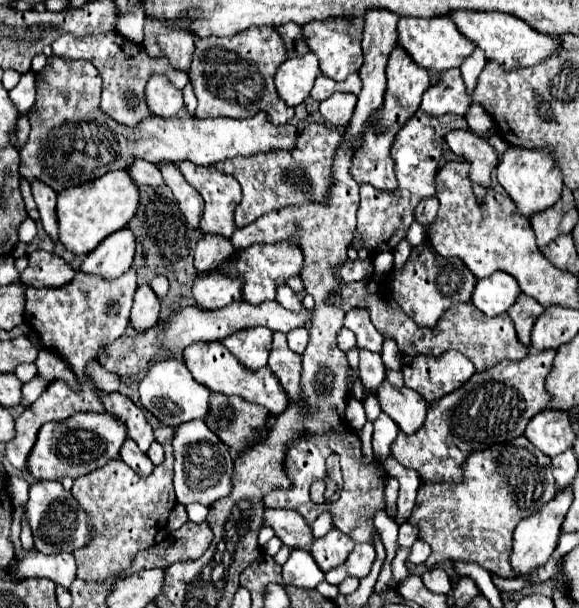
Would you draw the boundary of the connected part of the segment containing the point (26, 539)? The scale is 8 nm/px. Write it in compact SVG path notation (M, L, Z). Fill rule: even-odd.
M22 513L22 515L24 515L24 517L22 517L22 521L20 521L20 525L22 525L20 543L22 543L24 549L32 549L32 531L30 531L30 525L28 525L28 521L26 521L26 513Z

